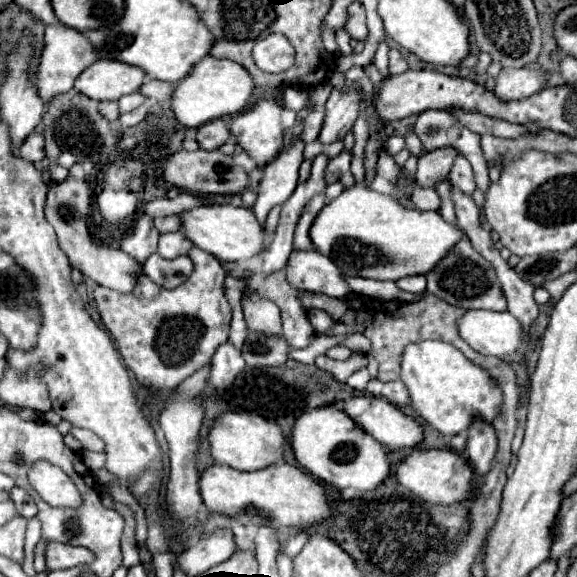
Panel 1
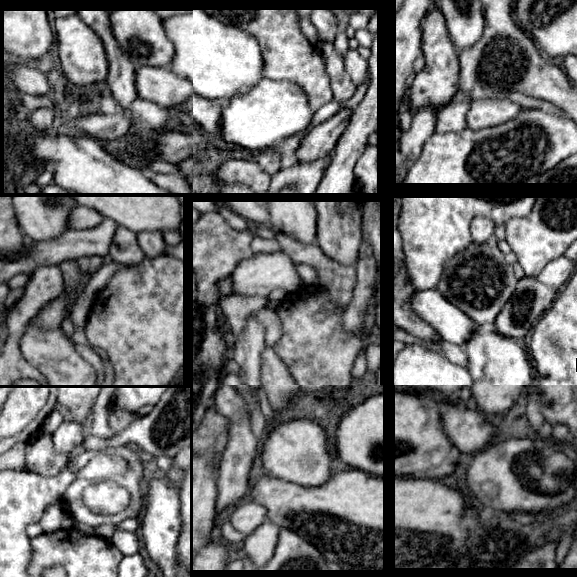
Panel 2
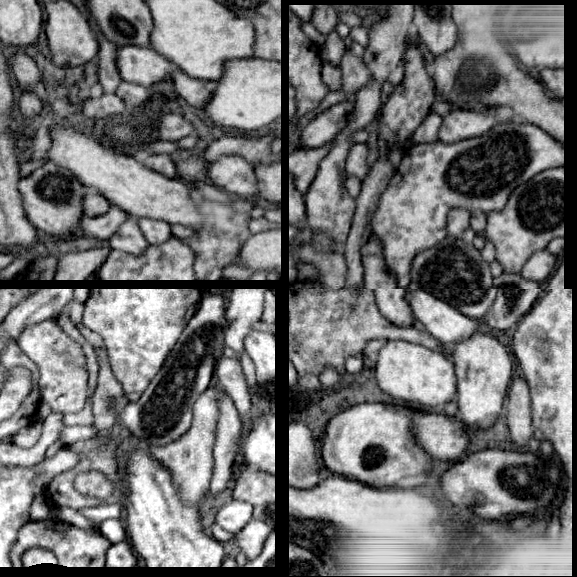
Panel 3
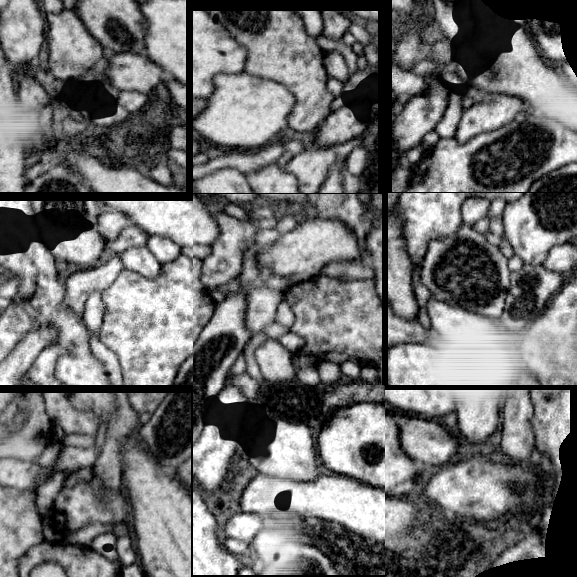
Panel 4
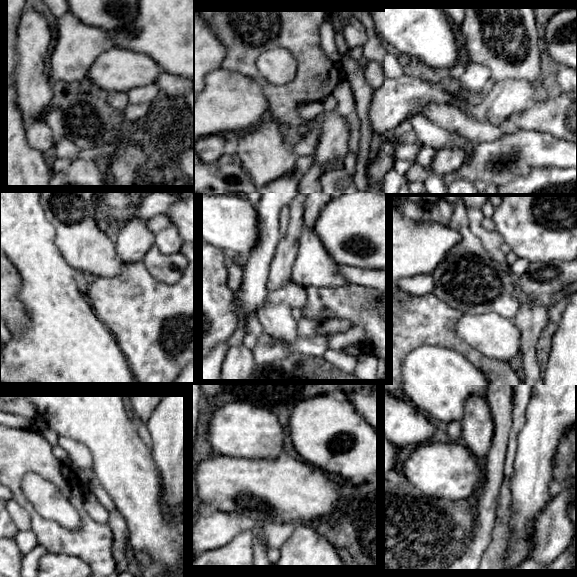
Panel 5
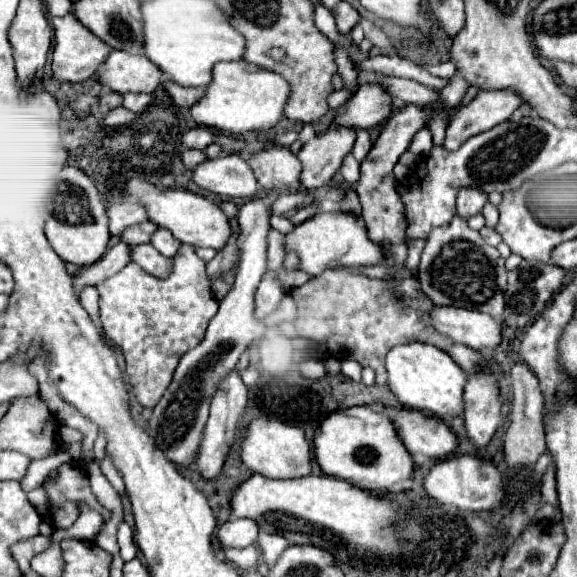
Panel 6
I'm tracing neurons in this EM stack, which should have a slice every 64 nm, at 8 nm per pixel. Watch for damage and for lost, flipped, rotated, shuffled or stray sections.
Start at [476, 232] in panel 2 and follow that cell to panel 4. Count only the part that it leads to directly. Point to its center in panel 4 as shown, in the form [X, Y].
[473, 208]

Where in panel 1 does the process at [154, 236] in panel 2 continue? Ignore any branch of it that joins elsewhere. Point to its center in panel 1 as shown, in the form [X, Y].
[171, 245]

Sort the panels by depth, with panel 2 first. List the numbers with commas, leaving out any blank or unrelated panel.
2, 3, 4, 6, 5, 1

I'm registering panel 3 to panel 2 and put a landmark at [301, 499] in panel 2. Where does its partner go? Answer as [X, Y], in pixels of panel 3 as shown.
[299, 506]

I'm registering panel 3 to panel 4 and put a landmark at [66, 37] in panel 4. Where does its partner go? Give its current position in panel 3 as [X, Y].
[64, 29]

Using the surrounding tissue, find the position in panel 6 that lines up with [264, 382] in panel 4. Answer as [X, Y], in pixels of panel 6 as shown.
[267, 380]

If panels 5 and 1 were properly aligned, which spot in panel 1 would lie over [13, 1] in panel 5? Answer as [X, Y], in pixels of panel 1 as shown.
[6, 8]

